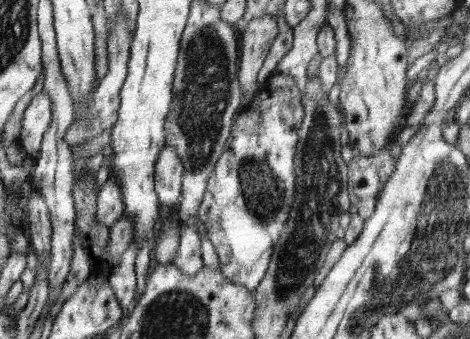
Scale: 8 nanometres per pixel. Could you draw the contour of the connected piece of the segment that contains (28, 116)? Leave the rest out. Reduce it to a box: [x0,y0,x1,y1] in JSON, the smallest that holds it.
[17,91,53,161]

